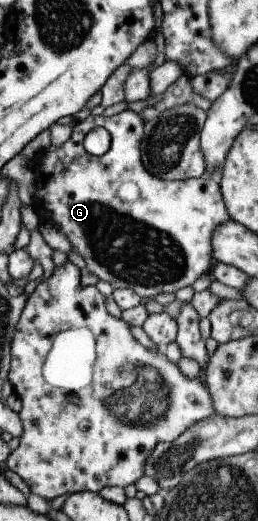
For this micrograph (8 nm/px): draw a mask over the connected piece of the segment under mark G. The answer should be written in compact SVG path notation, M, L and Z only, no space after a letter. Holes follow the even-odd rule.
M125 109L115 115L109 117L103 117L102 115L88 115L85 119L76 121L71 125L71 132L69 138L63 144L55 146L54 144L48 145L44 150L40 152L35 161L35 188L33 198L39 201L45 212L49 214L49 220L57 227L57 230L65 235L67 242L73 251L77 252L83 262L85 262L85 268L87 272L91 272L97 276L98 280L104 280L109 282L113 289L129 289L135 294L138 294L141 298L153 299L156 294L159 293L173 293L178 288L184 286L190 286L190 284L203 273L209 273L211 265L214 264L214 260L211 256L210 238L213 229L225 222L227 219L231 219L225 210L223 199L218 187L217 181L211 180L209 176L205 174L196 179L185 179L182 181L164 181L160 178L150 175L144 170L140 161L140 144L143 138L144 122L142 118L135 112ZM101 127L107 130L110 134L110 147L105 154L101 156L95 156L87 154L82 145L82 140L85 134L92 128Z

